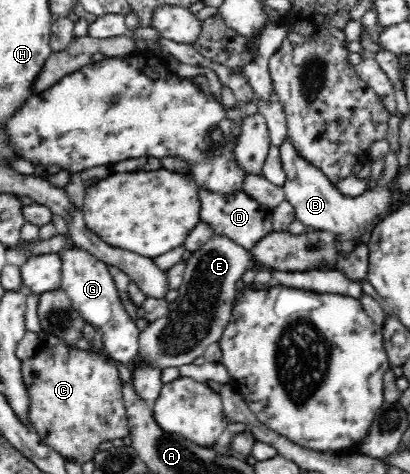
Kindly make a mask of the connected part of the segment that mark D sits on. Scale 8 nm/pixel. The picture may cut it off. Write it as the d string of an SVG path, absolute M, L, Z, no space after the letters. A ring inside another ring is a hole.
M198 186L197 188L201 201L200 219L212 227L214 236L227 236L245 250L250 251L264 236L273 232L273 210L269 206L259 204L242 191L232 196L216 194Z

